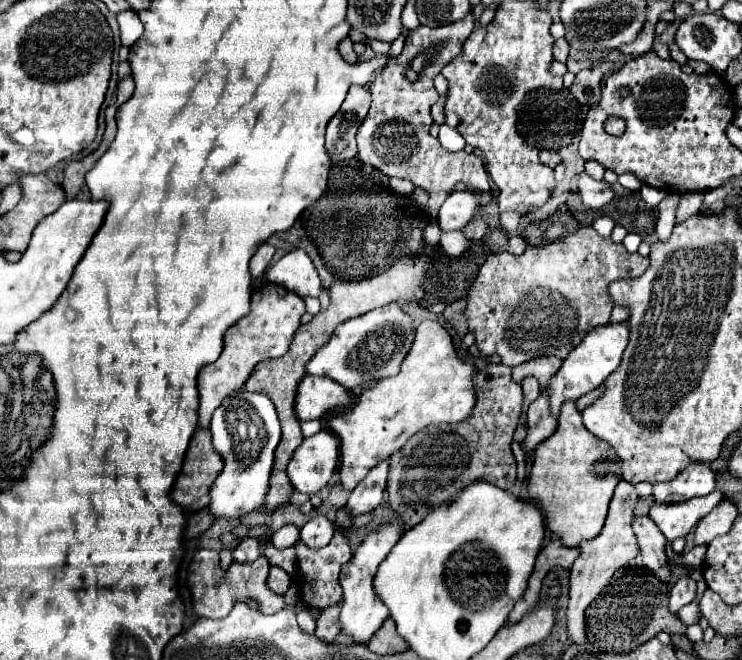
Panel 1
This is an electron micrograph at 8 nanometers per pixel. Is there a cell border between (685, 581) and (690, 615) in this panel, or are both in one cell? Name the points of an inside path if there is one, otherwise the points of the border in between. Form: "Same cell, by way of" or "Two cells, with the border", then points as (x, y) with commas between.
Two cells, with the border (677, 614), (683, 607), (686, 607), (686, 604), (690, 604), (690, 602), (695, 601)

